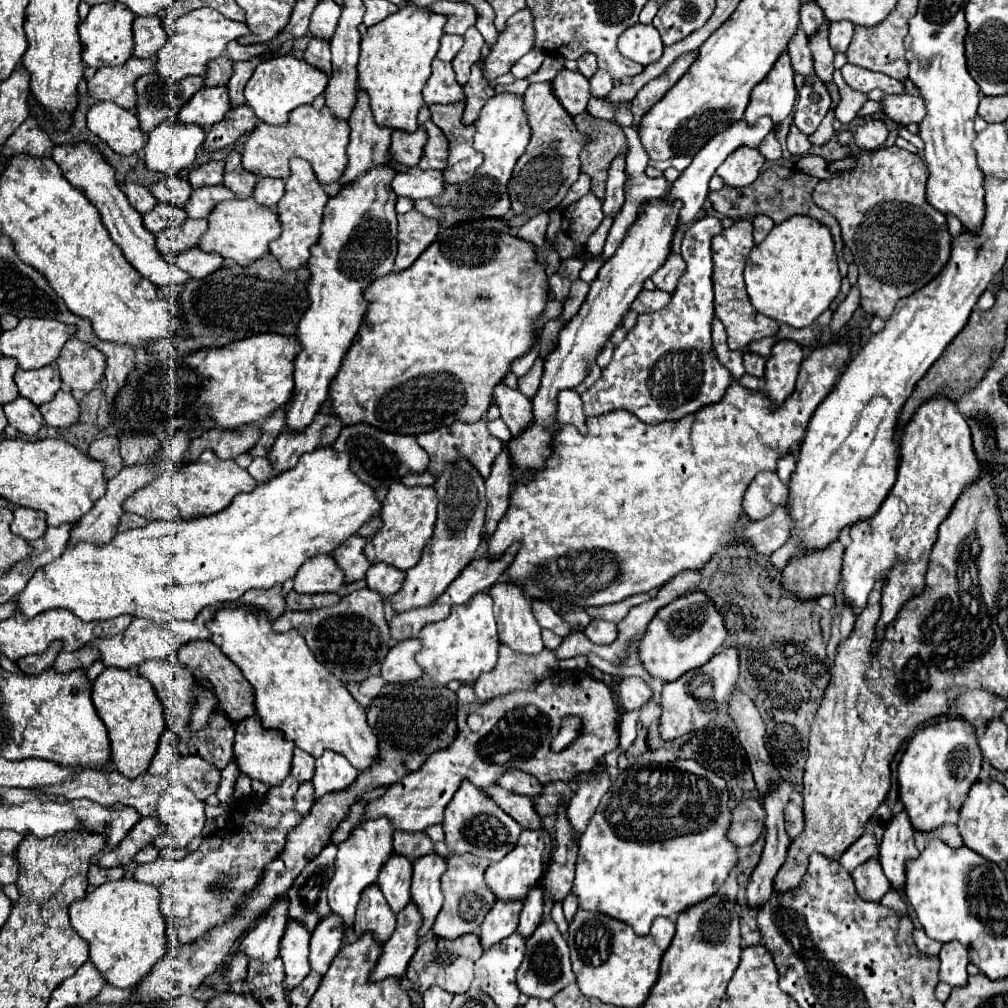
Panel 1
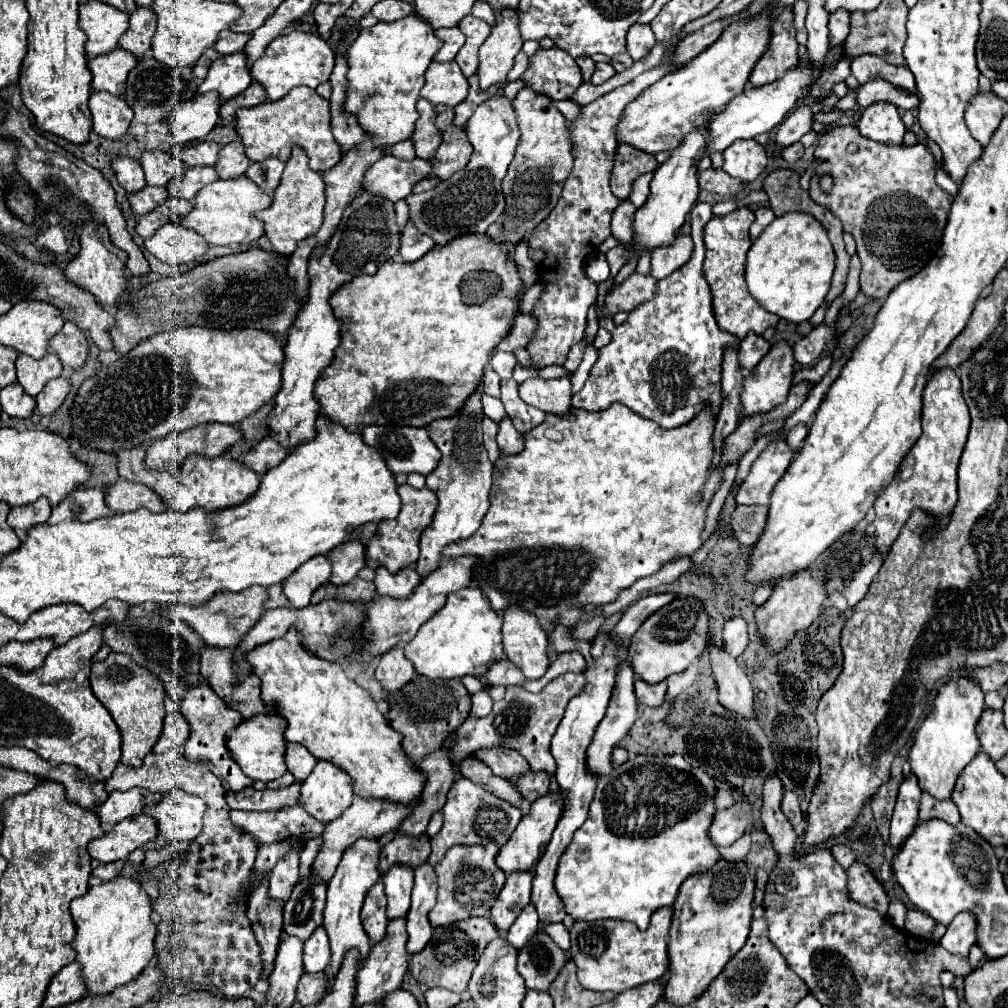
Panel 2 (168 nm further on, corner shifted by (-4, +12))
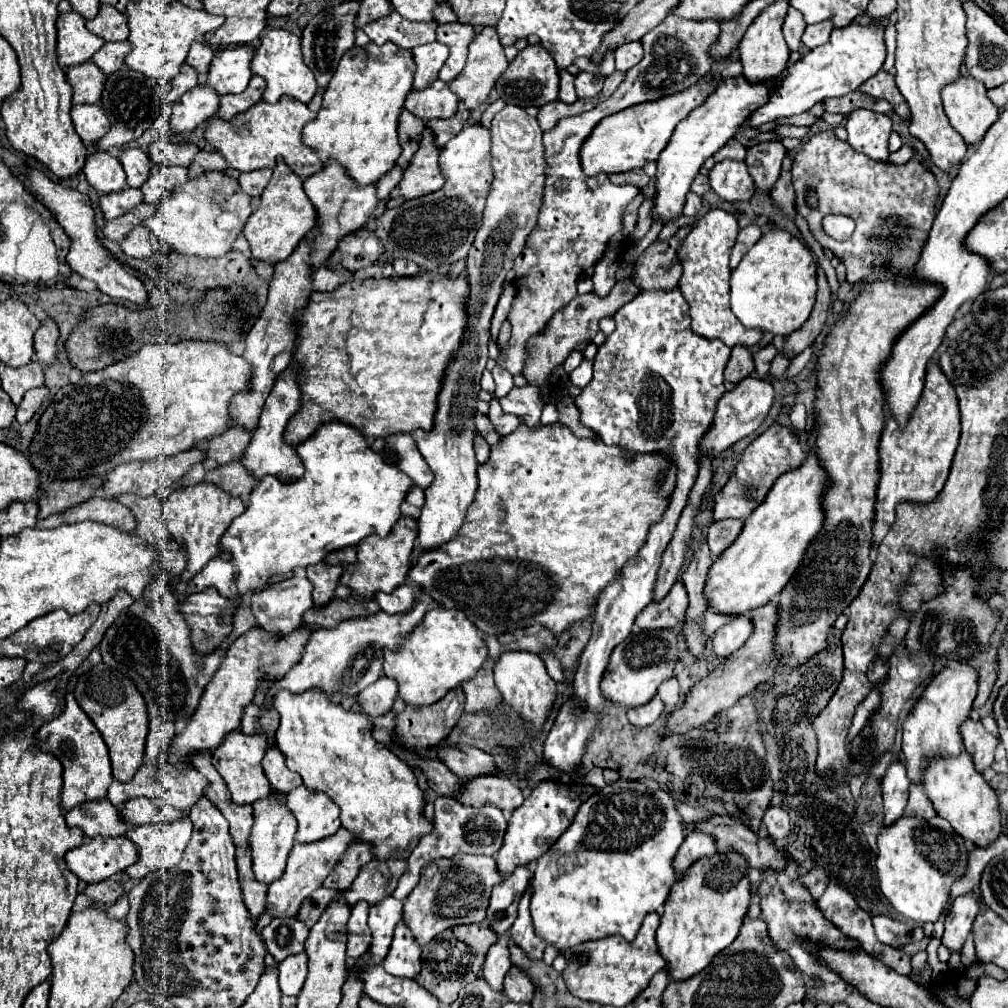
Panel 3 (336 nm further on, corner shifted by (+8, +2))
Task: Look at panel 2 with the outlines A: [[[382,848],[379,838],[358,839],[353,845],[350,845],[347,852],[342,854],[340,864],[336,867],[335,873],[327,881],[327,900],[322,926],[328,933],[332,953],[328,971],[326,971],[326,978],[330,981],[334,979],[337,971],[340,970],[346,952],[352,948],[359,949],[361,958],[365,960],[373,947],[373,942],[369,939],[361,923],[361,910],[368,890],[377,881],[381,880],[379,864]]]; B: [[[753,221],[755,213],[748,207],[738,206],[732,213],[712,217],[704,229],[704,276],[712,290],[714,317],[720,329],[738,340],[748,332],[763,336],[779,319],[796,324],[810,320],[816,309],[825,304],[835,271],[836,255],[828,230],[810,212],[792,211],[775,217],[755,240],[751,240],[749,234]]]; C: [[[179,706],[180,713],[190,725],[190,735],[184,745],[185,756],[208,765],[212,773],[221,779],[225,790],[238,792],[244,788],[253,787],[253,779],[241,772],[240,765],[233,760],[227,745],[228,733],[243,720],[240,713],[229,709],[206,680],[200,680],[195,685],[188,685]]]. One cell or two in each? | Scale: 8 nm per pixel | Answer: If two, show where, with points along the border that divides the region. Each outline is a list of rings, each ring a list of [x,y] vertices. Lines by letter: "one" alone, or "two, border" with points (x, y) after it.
A: one
B: two, border (753, 240), (747, 250), (744, 264), (744, 280), (749, 294), (769, 312), (781, 318)
C: one

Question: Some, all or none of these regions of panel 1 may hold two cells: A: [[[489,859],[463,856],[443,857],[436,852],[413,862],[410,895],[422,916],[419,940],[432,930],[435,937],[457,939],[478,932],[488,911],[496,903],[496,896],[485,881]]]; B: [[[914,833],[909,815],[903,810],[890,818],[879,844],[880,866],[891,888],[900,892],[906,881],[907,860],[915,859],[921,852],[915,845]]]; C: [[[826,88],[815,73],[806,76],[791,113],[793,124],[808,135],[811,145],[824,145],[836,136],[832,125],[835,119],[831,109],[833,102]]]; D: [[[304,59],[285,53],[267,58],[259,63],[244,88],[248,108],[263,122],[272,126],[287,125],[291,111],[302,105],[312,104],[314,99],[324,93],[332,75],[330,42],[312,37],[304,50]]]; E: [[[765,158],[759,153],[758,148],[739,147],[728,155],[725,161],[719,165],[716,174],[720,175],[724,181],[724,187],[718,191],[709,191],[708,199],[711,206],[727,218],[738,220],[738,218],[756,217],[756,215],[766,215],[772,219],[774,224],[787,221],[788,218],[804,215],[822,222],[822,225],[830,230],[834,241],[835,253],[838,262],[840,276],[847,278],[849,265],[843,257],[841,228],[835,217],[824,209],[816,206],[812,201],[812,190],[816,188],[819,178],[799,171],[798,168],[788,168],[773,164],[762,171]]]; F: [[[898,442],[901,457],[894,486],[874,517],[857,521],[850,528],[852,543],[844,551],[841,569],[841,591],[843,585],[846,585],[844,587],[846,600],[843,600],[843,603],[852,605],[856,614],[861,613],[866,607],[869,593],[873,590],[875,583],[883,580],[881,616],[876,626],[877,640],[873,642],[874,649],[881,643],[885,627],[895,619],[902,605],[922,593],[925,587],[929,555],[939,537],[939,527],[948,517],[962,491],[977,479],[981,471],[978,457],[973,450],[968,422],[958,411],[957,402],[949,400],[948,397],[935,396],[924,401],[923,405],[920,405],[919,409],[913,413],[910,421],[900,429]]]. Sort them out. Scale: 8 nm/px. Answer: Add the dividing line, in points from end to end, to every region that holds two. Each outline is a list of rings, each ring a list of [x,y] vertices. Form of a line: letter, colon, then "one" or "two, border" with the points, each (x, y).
A: two, border (446, 857), (446, 867), (440, 877), (442, 903), (431, 926), (432, 929)
B: one
C: two, border (831, 109), (819, 123), (808, 136)
D: two, border (302, 59), (313, 64), (328, 76)
E: two, border (762, 171), (751, 183), (745, 186), (732, 187), (727, 184), (724, 185)
F: one

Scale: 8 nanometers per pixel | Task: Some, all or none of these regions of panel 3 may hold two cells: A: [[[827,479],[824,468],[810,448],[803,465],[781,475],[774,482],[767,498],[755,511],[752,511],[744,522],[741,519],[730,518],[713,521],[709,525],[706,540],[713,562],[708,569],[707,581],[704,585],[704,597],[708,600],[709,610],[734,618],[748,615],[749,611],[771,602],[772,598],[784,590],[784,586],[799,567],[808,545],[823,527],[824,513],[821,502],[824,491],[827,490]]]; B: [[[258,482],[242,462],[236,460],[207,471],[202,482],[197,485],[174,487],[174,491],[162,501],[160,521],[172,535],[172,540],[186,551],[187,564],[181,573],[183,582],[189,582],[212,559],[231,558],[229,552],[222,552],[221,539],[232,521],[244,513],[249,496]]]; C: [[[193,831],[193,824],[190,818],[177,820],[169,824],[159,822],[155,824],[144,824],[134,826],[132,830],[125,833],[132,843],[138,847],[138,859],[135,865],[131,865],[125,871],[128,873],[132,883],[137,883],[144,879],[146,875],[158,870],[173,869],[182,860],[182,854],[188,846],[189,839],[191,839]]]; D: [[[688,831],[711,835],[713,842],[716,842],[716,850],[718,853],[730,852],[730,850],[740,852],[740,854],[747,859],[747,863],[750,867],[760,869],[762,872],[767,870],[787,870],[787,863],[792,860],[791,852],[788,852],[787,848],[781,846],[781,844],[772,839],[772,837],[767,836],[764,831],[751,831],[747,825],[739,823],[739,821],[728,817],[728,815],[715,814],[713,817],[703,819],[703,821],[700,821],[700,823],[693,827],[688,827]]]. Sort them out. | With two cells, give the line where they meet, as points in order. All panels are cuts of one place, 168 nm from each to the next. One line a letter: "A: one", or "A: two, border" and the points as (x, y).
A: two, border (743, 522), (741, 530), (733, 541), (713, 560)
B: two, border (202, 482), (208, 482), (232, 497), (239, 497), (245, 503)
C: one
D: one

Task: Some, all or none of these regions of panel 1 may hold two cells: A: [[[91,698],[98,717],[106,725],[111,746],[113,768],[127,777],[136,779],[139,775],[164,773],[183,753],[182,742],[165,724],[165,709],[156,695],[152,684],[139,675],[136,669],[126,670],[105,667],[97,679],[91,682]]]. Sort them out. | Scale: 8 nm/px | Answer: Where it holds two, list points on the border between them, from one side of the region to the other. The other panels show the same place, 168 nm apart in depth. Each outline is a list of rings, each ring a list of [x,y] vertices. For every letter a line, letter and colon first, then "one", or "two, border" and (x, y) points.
A: two, border (166, 727), (159, 736), (157, 747), (147, 769)

